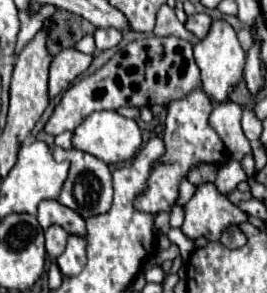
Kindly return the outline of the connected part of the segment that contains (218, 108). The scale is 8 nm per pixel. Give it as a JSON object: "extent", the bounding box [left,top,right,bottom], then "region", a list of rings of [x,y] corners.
{"extent":[210,100,250,160],"region":[[[230,100],[216,104],[214,112],[210,114],[210,126],[218,132],[218,136],[222,138],[230,152],[236,150],[236,160],[238,156],[250,154],[250,142],[240,128],[240,118],[242,118],[240,106]]]}

